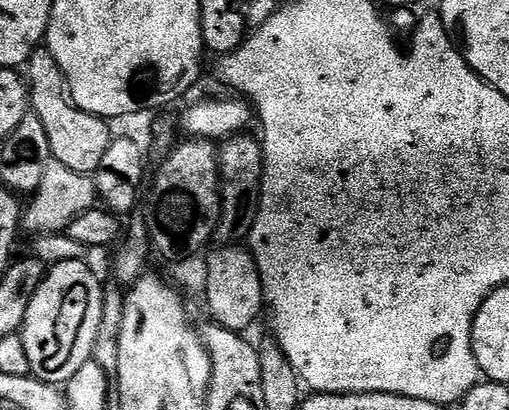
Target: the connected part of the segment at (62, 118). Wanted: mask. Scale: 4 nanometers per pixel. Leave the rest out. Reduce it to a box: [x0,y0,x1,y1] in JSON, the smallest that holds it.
[26,47,114,174]

